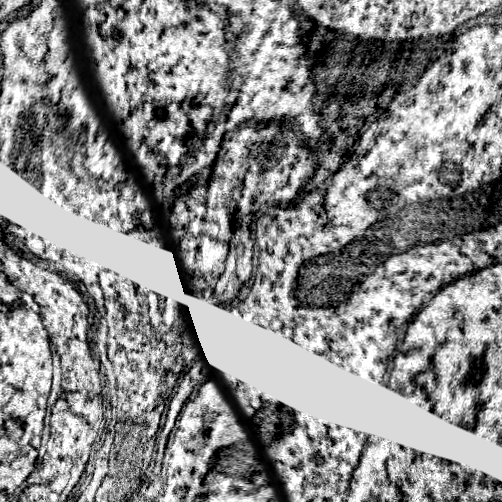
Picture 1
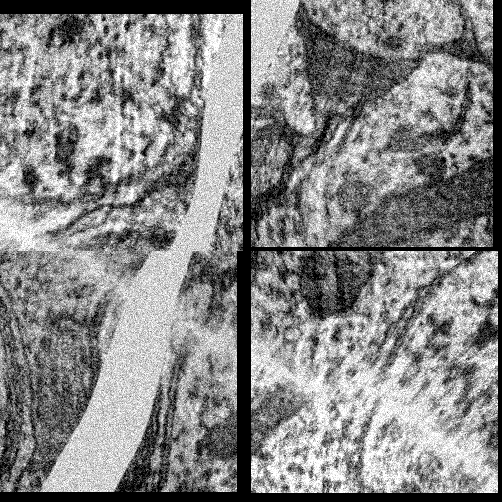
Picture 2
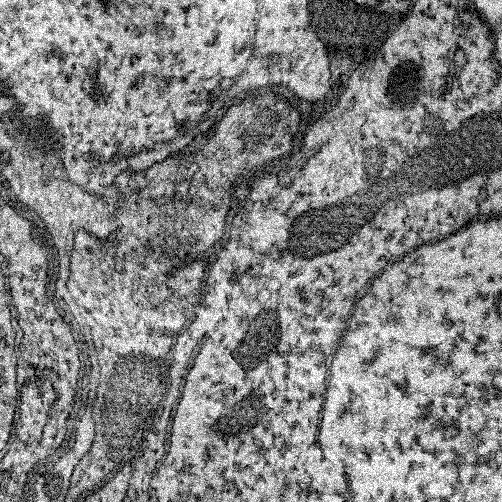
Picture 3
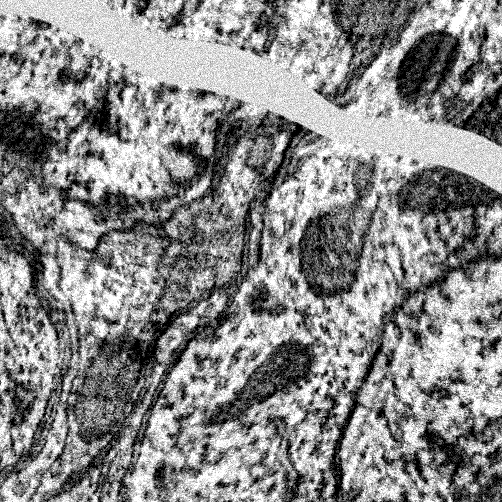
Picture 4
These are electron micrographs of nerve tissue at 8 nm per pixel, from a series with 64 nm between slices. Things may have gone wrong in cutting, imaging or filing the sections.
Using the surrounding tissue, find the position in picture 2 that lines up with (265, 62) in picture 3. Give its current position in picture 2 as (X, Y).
(264, 91)

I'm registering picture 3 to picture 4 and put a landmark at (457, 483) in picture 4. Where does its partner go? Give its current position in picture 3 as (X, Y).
(451, 452)

